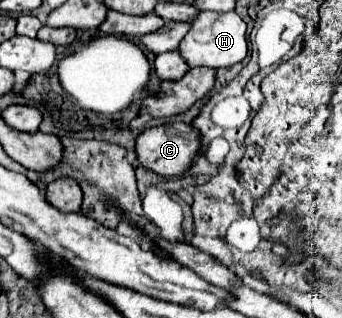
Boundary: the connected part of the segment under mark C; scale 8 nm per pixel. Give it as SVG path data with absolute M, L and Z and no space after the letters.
M175 122L175 124L161 124L161 126L151 126L151 128L143 130L137 136L135 152L137 152L137 160L143 168L147 168L159 176L171 178L171 176L181 176L187 172L193 156L199 150L199 144L201 144L201 140L199 140L199 134L195 128L191 128L185 122Z

